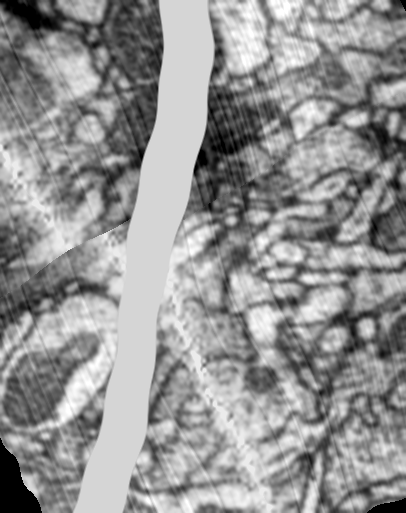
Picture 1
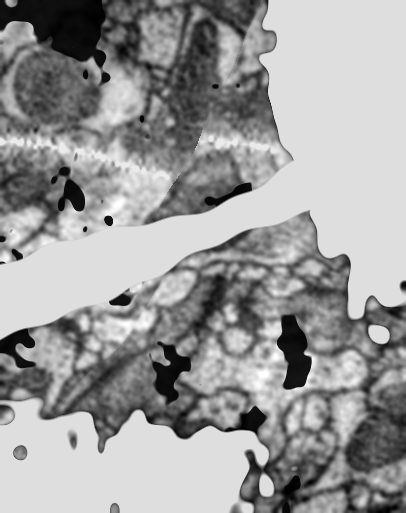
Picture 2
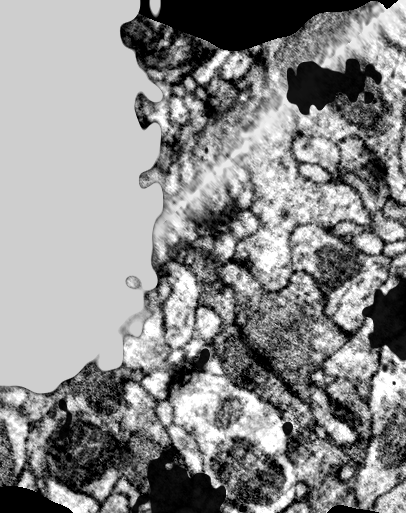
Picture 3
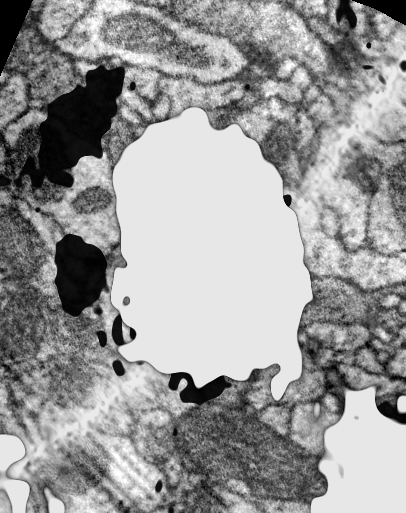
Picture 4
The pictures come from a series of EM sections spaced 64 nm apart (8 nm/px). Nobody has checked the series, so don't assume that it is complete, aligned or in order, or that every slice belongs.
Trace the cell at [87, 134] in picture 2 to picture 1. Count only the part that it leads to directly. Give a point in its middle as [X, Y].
[50, 131]

